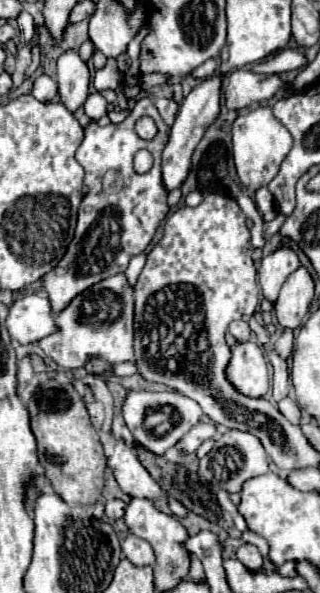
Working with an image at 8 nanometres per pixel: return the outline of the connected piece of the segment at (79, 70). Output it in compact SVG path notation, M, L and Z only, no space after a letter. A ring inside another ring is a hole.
M66 50L58 58L58 92L62 104L70 112L78 110L88 96L88 86L90 86L90 70L86 62L80 58L76 50Z

